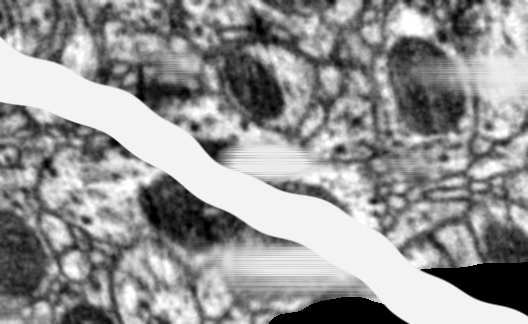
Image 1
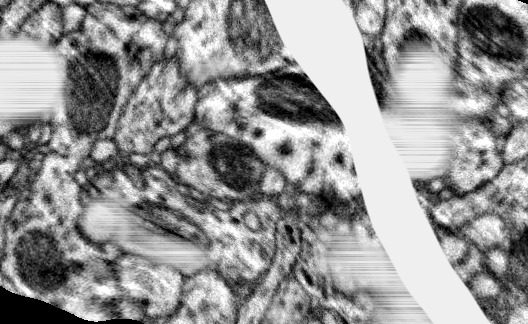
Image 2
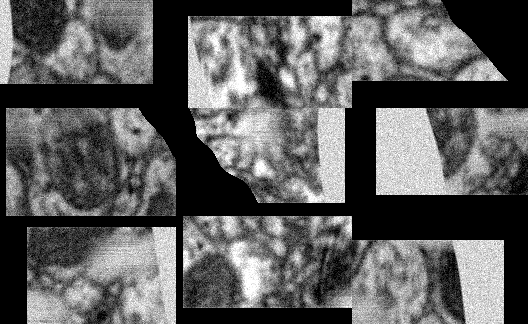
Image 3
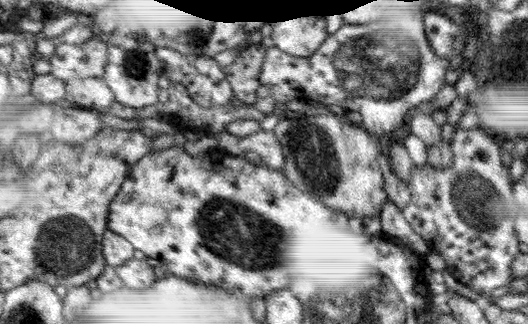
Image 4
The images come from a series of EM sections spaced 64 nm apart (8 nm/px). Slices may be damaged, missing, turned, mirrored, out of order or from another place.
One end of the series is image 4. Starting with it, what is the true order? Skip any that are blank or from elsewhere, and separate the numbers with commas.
4, 3, 1, 2

